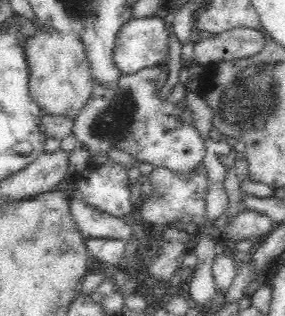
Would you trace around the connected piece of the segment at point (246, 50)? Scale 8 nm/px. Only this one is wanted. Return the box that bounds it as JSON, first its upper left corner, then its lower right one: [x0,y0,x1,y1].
[192,27,266,66]

